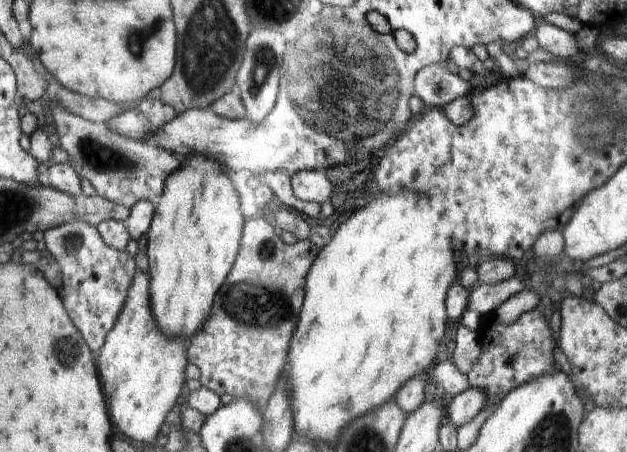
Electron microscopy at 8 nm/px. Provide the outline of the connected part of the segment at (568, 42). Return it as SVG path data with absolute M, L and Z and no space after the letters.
M538 20L533 34L536 36L540 48L554 56L572 58L578 52L582 52L578 48L575 35L544 21Z

